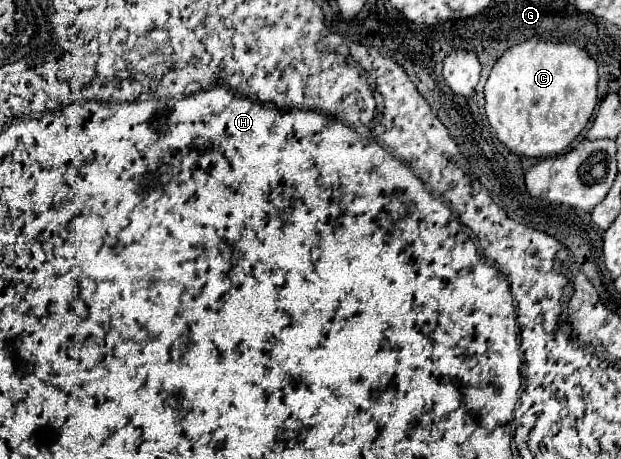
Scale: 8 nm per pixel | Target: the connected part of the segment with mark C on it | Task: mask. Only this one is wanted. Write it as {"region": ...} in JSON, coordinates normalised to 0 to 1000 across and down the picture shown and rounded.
{"region":[[[860,85],[824,100],[795,139],[779,205],[783,205],[783,253],[795,279],[802,305],[834,340],[850,344],[882,344],[905,336],[924,301],[947,270],[960,231],[960,179],[963,179],[960,135],[931,100],[921,96],[882,96]]]}

